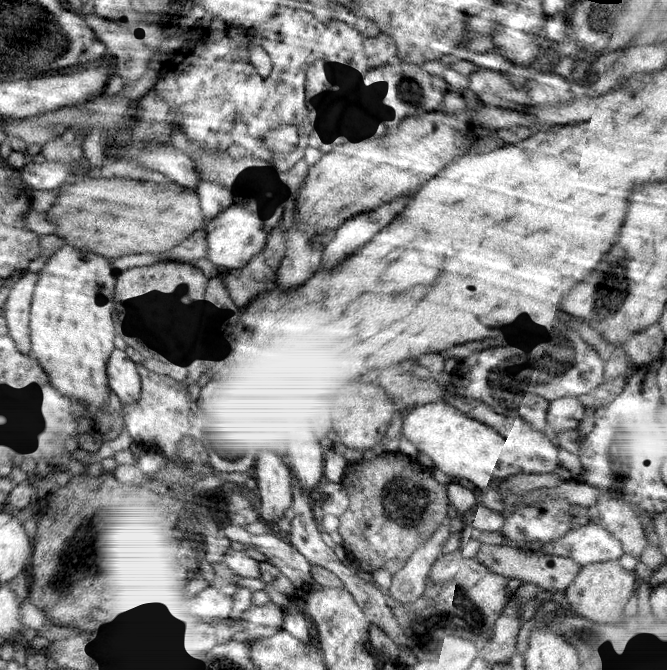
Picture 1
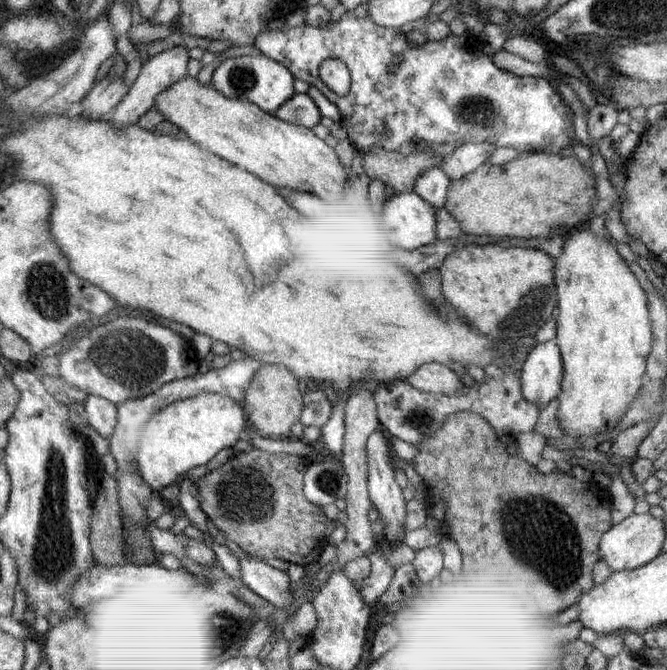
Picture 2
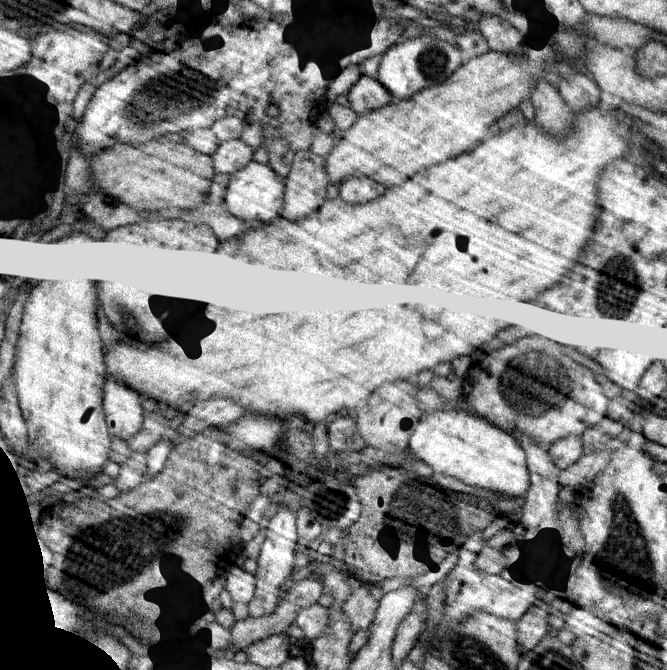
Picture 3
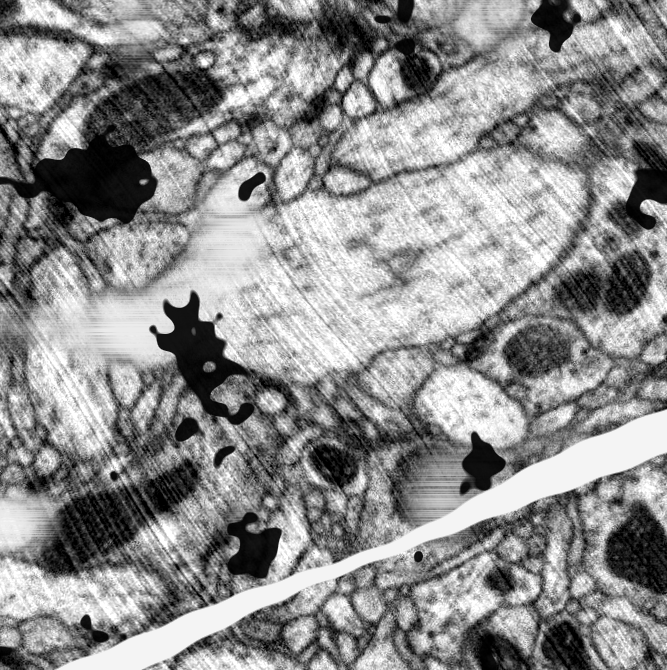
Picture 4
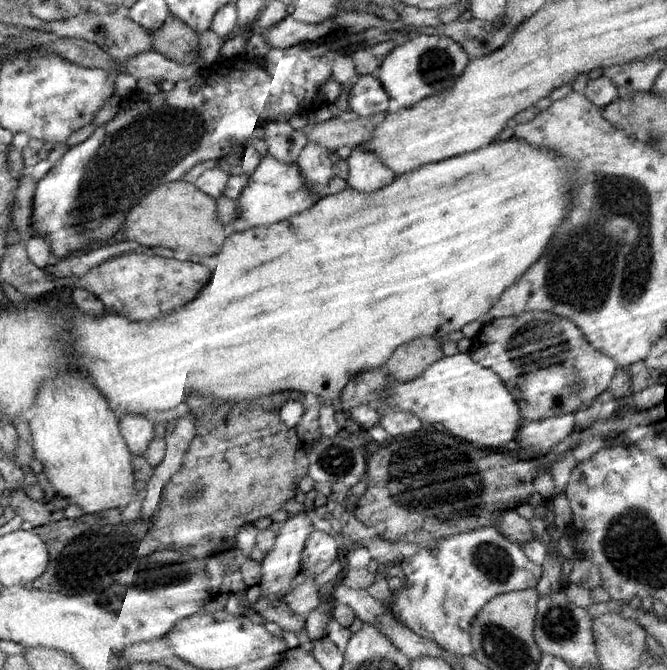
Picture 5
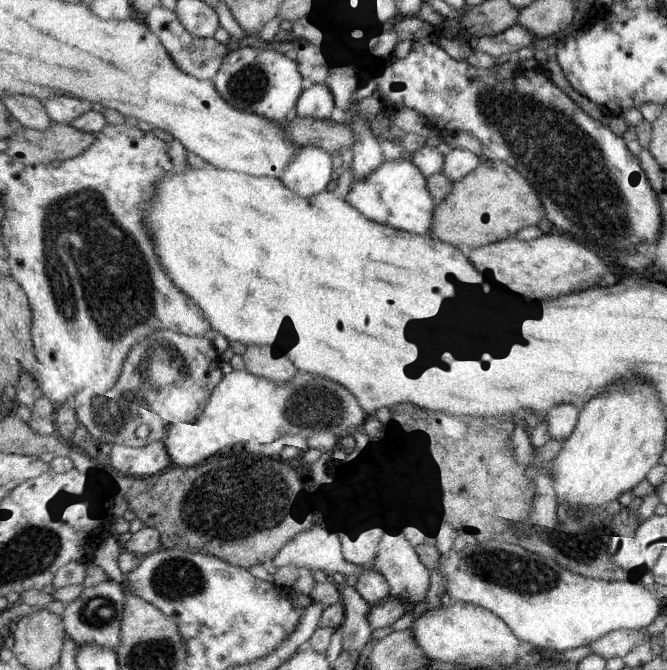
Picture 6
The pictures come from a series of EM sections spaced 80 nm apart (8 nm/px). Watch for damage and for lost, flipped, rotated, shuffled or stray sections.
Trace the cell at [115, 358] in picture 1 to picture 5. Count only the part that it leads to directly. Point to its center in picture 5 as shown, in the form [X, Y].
[139, 432]

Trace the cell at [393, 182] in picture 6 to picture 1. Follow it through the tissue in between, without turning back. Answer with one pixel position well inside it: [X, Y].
[235, 238]

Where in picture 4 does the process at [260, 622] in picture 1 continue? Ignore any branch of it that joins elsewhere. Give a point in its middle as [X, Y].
[297, 635]

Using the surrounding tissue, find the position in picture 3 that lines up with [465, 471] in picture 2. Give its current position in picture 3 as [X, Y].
[196, 500]

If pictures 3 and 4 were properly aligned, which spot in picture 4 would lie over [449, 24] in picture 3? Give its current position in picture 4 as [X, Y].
[429, 34]

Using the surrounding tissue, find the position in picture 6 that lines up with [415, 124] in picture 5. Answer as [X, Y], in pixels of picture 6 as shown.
[269, 135]

